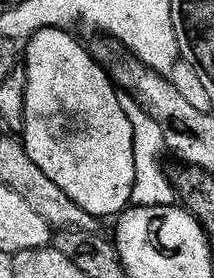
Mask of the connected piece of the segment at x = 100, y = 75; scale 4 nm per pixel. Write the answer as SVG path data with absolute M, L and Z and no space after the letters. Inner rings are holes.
M45 29L26 40L27 96L21 138L37 169L41 169L41 173L45 173L53 185L69 193L69 197L77 201L85 213L96 217L118 217L128 210L135 184L133 125L127 116L125 103L119 100L120 92L107 70L73 36L71 31Z

